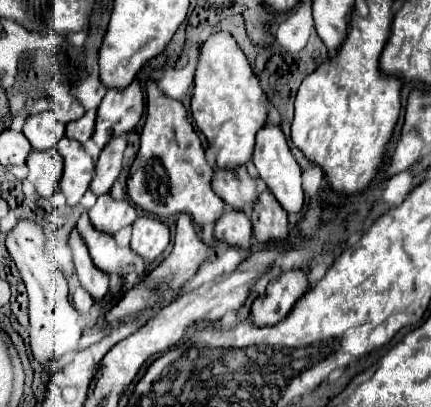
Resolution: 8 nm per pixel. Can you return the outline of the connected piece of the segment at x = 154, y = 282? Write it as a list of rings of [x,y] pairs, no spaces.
[[[179,215],[179,221],[177,221],[177,235],[175,235],[175,245],[173,245],[173,251],[169,253],[169,257],[157,267],[153,269],[137,287],[133,287],[131,291],[125,293],[125,297],[111,309],[111,313],[107,315],[107,321],[113,323],[117,319],[123,319],[127,315],[135,315],[139,311],[143,311],[145,307],[155,307],[155,305],[167,305],[175,295],[177,291],[181,289],[183,283],[187,283],[195,273],[197,269],[203,265],[203,261],[207,259],[211,247],[207,247],[195,233],[193,229],[193,223],[189,219],[189,215]]]

